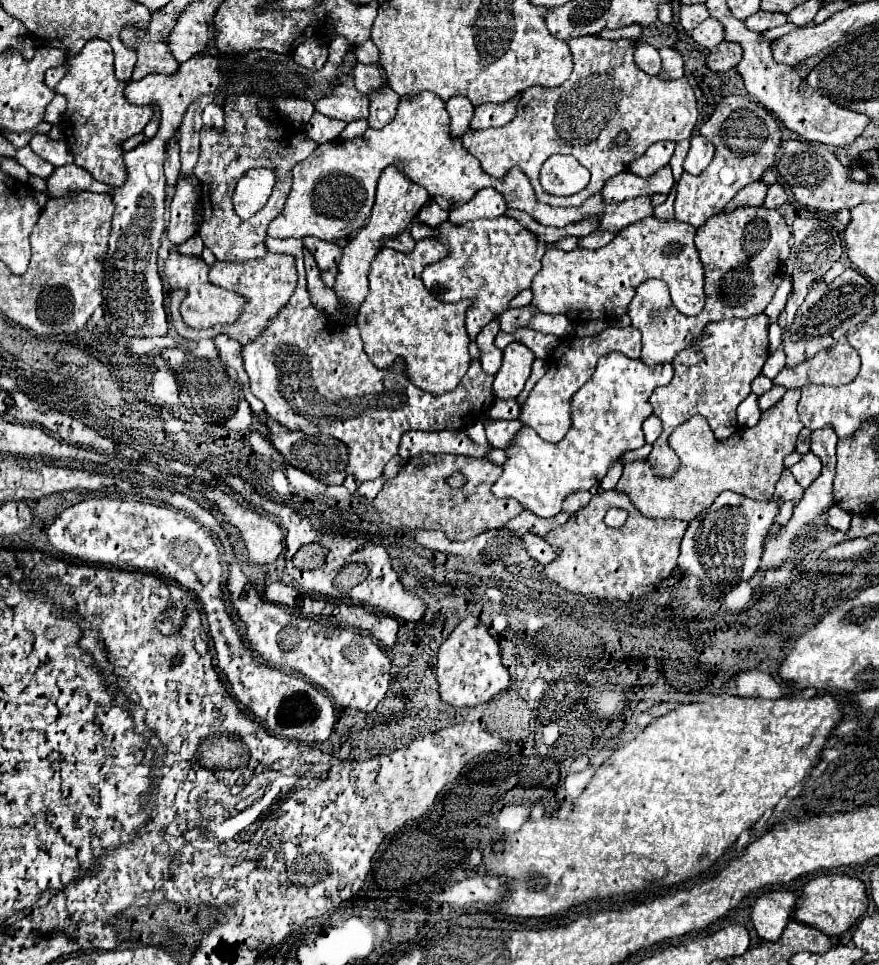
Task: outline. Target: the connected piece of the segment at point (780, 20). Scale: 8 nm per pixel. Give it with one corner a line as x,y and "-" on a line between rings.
758,11
754,15
750,15
748,19
744,19
744,25
750,29
750,31
756,31
756,33
762,33
766,29
772,29
772,27
778,27
778,25
784,25
786,23
786,15
780,15
780,13
764,13
764,11

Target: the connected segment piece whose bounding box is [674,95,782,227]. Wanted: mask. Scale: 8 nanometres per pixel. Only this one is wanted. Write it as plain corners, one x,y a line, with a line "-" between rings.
728,95
716,103
710,119
700,127
700,135
716,145
712,163
700,175
682,173
676,187
676,219
694,227
704,225
712,215
722,213
724,205
748,183
758,181
772,165
776,149
782,143
782,131
776,119
760,103
742,95

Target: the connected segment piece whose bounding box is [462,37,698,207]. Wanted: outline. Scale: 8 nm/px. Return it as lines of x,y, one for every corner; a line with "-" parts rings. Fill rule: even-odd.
580,37
580,39
570,39
568,45
572,51
574,67
572,67
572,75
568,77
566,83
562,83
560,87
556,87
552,91
548,91
546,87
530,87
520,97
520,103
516,105
516,117
508,125
498,127
498,129
466,131
462,137
464,149
480,161
482,169
488,175
502,179
510,167
518,165
528,175
538,201
552,205
552,207
576,207
576,205
584,203
584,199
588,199
588,195
598,193
610,177
628,169
630,161
640,157
652,143
658,143
658,141
676,143
676,141
692,137
692,129
694,129
696,117
698,117
696,97
686,79
664,81
664,79
644,75
644,71
640,71
636,67
636,63
634,63
636,39
608,41
602,37
-
620,131
628,133
628,141
624,145
616,143
616,137
-
554,153
574,155
580,161
580,165
584,165
590,171
592,179
586,189
582,189
570,197
556,197
556,195
546,193
540,187
540,181
538,181
540,167

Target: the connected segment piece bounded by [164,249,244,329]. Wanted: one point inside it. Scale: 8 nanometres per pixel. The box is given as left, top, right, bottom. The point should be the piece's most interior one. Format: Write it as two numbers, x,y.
204,306

